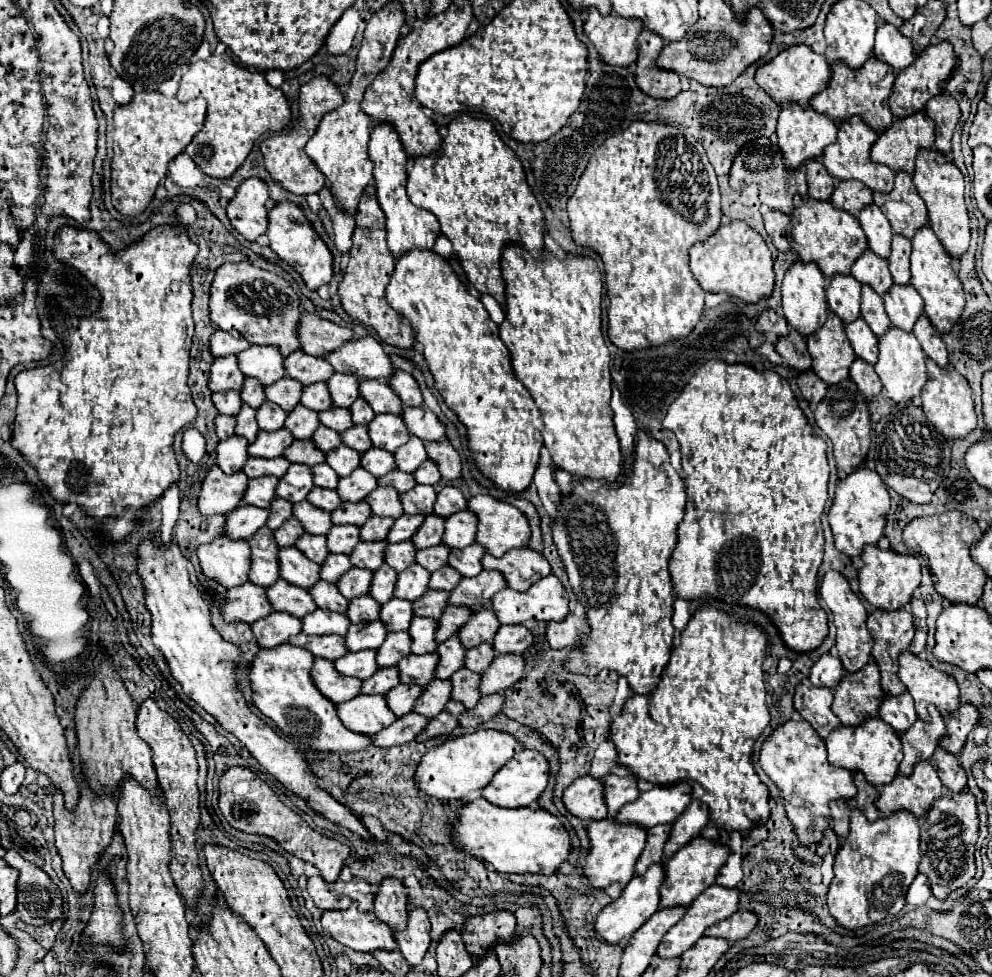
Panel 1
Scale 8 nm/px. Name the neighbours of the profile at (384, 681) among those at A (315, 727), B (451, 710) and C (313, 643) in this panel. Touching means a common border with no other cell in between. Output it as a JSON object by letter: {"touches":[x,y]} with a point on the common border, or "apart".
{"A":"apart","B":"apart","C":"apart"}

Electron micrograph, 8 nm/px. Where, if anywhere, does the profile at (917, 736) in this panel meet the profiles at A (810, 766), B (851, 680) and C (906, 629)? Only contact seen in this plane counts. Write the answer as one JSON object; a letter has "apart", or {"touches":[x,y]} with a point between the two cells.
{"A":"apart","B":"apart","C":"apart"}

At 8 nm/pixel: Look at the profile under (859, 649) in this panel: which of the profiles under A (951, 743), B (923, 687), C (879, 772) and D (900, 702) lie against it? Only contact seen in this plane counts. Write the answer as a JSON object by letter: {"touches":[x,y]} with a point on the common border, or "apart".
{"A":"apart","B":"apart","C":"apart","D":"apart"}

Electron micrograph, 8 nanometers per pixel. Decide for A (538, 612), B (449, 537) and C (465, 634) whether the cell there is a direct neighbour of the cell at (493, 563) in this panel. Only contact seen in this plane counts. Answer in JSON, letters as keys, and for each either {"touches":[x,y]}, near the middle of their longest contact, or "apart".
{"A":{"touches":[529,586]},"B":"apart","C":"apart"}

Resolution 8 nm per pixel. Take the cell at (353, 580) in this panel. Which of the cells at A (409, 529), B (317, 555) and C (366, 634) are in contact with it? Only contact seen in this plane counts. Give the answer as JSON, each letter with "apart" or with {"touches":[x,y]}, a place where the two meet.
{"A":"apart","B":"apart","C":"apart"}

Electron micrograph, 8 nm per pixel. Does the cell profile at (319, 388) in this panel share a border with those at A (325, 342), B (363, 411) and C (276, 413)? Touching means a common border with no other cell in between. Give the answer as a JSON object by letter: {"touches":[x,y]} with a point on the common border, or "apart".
{"A":"apart","B":"apart","C":"apart"}

